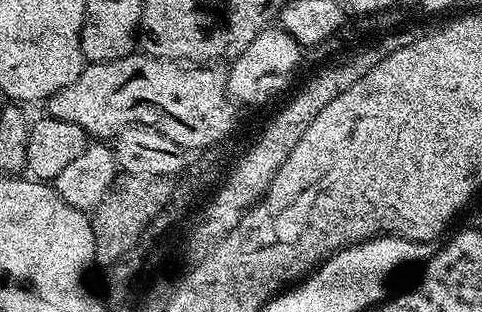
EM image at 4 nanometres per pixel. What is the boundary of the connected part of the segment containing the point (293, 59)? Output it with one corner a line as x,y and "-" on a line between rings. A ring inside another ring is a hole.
270,25
256,35
255,40
247,49
240,52
230,64
231,69
226,74
226,90
230,98
249,105
261,107
283,92
288,85
303,54
302,48
289,32
277,25

